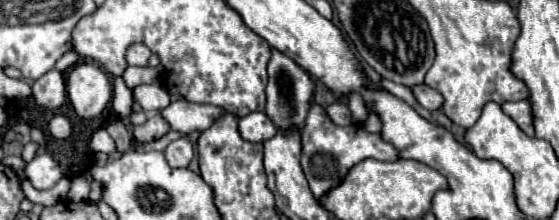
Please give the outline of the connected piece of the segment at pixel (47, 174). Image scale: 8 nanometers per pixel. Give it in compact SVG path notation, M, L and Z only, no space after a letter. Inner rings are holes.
M40 153L26 165L24 175L34 189L44 191L54 187L62 179L62 167L50 153Z

